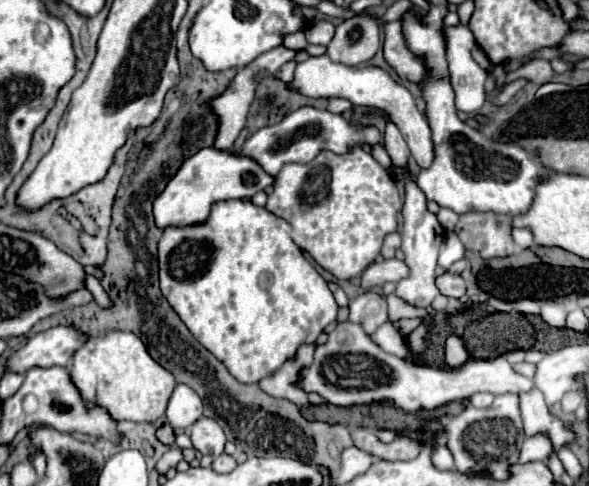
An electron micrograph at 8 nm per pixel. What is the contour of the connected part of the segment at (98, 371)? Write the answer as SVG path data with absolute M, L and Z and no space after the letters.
M109 330L103 336L91 336L73 356L71 380L75 382L87 406L103 406L115 420L155 422L165 414L173 388L173 374L159 366L147 352L139 336L125 330Z

